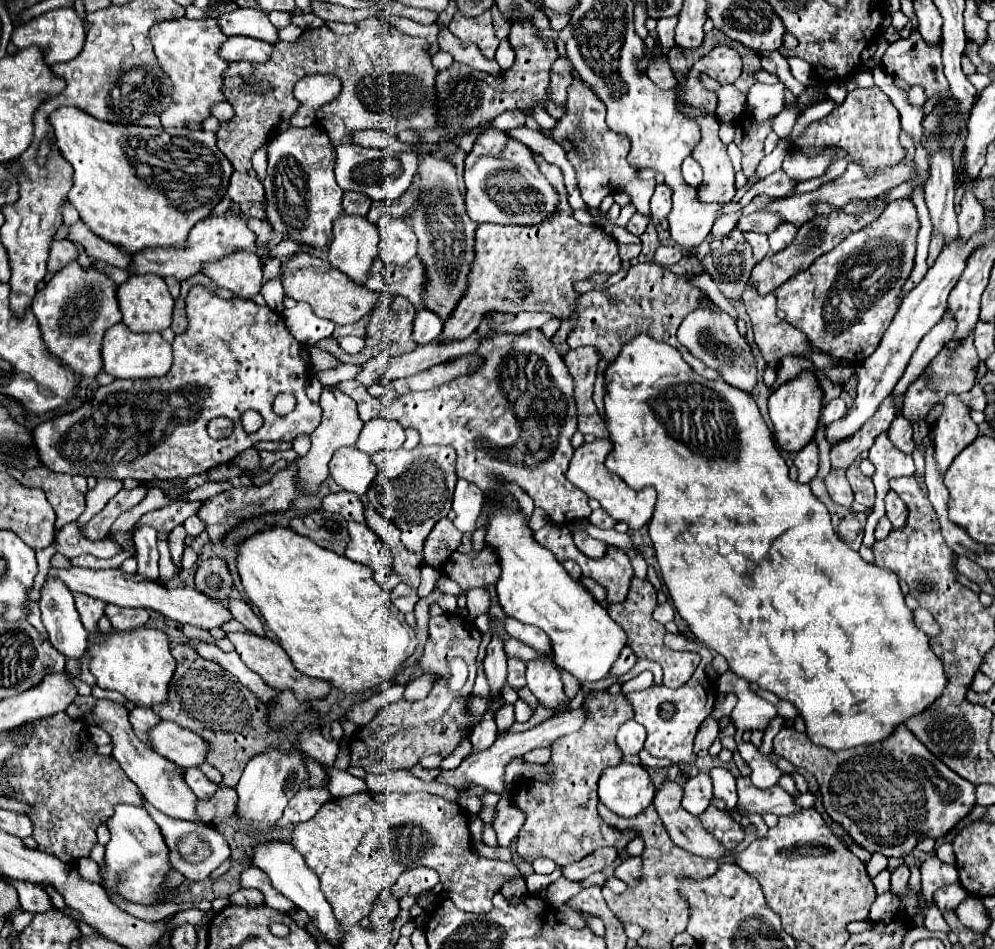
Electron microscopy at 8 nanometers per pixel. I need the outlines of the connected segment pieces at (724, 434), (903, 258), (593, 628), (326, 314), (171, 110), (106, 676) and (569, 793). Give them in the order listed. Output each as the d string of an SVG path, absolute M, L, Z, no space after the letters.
M640 333L634 341L626 343L618 359L608 365L604 373L606 381L606 427L610 427L610 435L614 441L614 449L606 459L606 467L610 473L624 479L632 489L654 487L658 491L656 509L650 521L650 537L654 543L656 559L660 565L662 579L668 587L672 603L680 617L688 623L690 631L712 651L726 657L730 669L746 681L756 683L760 689L768 689L784 701L790 701L798 715L806 723L806 735L812 743L820 747L828 747L832 751L850 749L858 745L872 745L888 739L898 725L906 723L906 719L920 715L928 709L946 687L946 673L942 661L934 657L930 649L930 637L924 635L912 619L912 611L904 605L904 595L898 585L898 577L882 569L878 565L866 563L858 551L852 551L832 529L828 509L812 495L810 485L802 485L798 481L790 481L788 465L784 463L772 433L768 431L756 401L750 393L728 385L722 379L708 381L694 373L690 365L682 359L678 349L660 343L646 333Z
M912 199L890 201L874 223L848 235L808 269L782 283L776 289L778 309L806 335L812 349L830 353L834 361L870 357L898 311L902 287L914 267L918 229L920 221Z
M496 479L496 485L484 493L482 513L488 517L484 523L484 547L490 547L500 563L500 577L496 581L498 603L504 613L520 623L542 629L554 649L554 663L566 669L580 681L600 681L608 675L612 663L618 659L626 645L624 629L610 619L606 609L562 569L562 563L542 547L526 523L514 497L504 489L506 481Z
M296 253L282 265L282 285L286 291L286 297L292 297L296 301L306 301L314 309L314 313L322 319L334 321L336 325L352 325L360 321L364 315L368 315L374 305L380 301L380 293L366 289L364 285L358 285L350 281L344 273L334 269L328 261L318 259L310 253Z
M178 19L178 21L162 21L150 29L150 39L154 45L154 53L158 57L158 65L174 83L172 103L162 113L164 127L184 127L184 123L202 123L210 115L210 105L224 101L222 95L222 73L228 67L228 61L218 57L218 45L226 41L216 19Z
M140 627L128 633L92 633L88 641L88 653L92 655L90 671L96 675L98 687L122 693L136 707L154 707L166 703L176 661L170 653L168 637L164 631Z
M606 691L590 693L582 705L586 709L586 723L578 733L560 737L552 745L552 783L520 781L514 793L514 805L526 813L526 823L518 833L516 851L524 861L550 857L558 867L566 867L602 845L612 845L618 853L636 837L636 831L618 831L602 821L596 811L598 805L598 779L608 765L622 761L622 751L616 745L616 731L622 723L634 717L622 693L610 695Z

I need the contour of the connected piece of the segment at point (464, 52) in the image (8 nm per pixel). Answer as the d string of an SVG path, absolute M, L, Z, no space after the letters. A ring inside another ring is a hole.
M446 27L440 29L438 33L438 45L442 51L448 51L454 61L460 61L476 71L484 71L484 73L494 73L496 77L502 73L500 65L496 61L490 61L486 59L480 49L476 46L475 43L468 41L462 41L458 37L454 37Z

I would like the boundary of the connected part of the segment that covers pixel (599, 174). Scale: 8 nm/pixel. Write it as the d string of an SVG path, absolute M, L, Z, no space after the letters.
M574 79L574 85L568 89L568 115L562 117L558 121L558 127L552 131L544 131L548 137L552 137L558 145L564 147L568 161L574 165L576 169L576 177L578 177L578 185L582 191L582 199L586 201L586 205L590 205L592 209L600 207L600 201L616 191L616 189L624 189L630 197L634 207L638 209L638 213L650 213L648 209L648 201L654 193L654 181L642 181L636 179L636 169L630 167L630 163L626 161L626 153L630 151L630 141L626 141L626 137L614 133L606 121L606 107L602 105L602 101L588 89L582 85L580 79Z

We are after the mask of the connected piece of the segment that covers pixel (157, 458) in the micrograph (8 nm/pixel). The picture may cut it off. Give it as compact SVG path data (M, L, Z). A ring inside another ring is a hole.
M194 287L188 297L186 297L186 313L188 313L188 329L180 335L174 337L172 341L172 351L174 351L174 363L172 363L172 369L164 375L164 377L158 377L158 379L116 379L114 383L106 385L106 387L100 387L94 395L94 399L86 405L82 405L80 409L76 409L74 413L66 413L66 415L60 415L60 417L54 417L54 419L48 419L40 425L36 425L32 429L32 439L34 439L34 445L36 445L36 451L38 451L38 459L44 467L48 467L50 471L56 471L56 473L68 473L68 475L84 475L84 477L96 477L96 479L102 479L102 477L116 477L116 479L126 479L126 477L132 477L132 479L138 479L138 481L152 481L152 479L162 479L162 481L170 481L170 479L186 479L186 477L192 477L192 475L200 475L200 473L206 473L208 469L212 469L214 465L222 465L222 463L230 463L238 453L242 453L244 449L250 449L254 443L258 441L294 441L296 437L300 435L308 435L312 433L316 427L318 427L318 421L322 417L322 409L318 403L310 401L308 395L306 395L306 381L308 381L308 367L302 359L302 343L296 341L290 331L286 329L284 325L284 317L276 311L272 311L270 307L260 307L256 305L254 301L242 301L242 299L220 299L216 297L214 293L210 293L208 289L202 289L202 287ZM280 393L290 393L294 395L296 399L296 407L292 413L280 417L274 413L272 409L272 403L276 399L276 395ZM248 409L254 409L258 411L262 417L264 417L264 425L256 431L256 433L246 433L244 427L242 427L242 413L248 411ZM214 417L226 417L234 423L234 431L230 437L222 439L222 441L216 441L216 439L210 439L210 435L206 433L206 425L210 419Z

